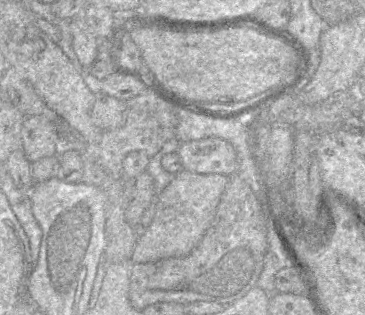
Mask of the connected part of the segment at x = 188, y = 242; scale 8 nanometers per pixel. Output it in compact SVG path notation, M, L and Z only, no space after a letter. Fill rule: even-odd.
M185 169L177 173L169 185L156 196L156 212L153 221L148 230L138 239L131 264L157 262L191 254L210 227L227 183L228 177L221 174L196 174Z

